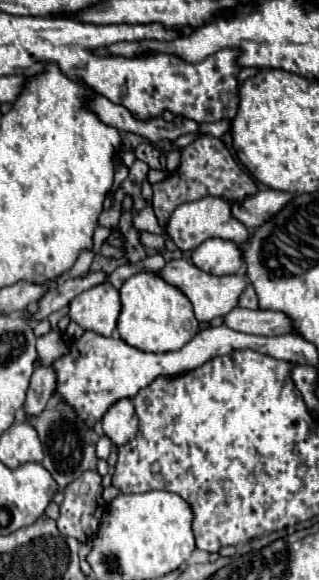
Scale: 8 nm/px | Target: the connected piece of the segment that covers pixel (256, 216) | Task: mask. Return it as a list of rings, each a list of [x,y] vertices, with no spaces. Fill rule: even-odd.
[[[266,189],[258,191],[254,197],[244,199],[240,205],[232,205],[232,215],[242,221],[248,229],[258,229],[262,221],[270,221],[286,201],[290,201],[290,193],[276,191],[276,189]]]

